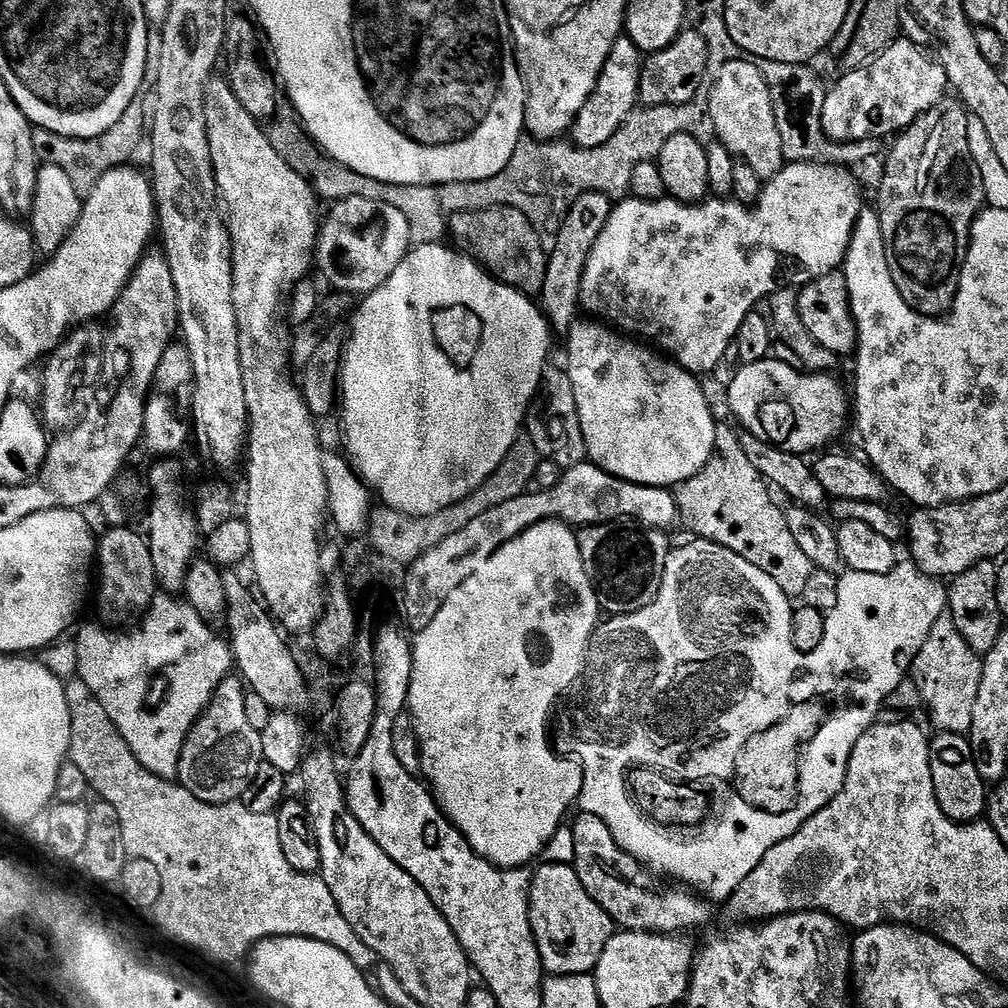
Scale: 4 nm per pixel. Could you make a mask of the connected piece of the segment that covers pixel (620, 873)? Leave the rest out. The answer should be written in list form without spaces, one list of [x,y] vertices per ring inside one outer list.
[[[580,814],[576,820],[576,860],[574,859],[574,867],[580,874],[582,886],[586,886],[586,890],[598,902],[598,906],[602,906],[602,910],[606,910],[609,918],[621,929],[634,932],[688,934],[684,932],[692,932],[695,928],[704,928],[712,920],[713,905],[703,895],[684,886],[665,886],[658,882],[653,873],[638,863],[633,856],[626,854],[626,850],[622,850],[622,846],[618,846],[614,834],[610,834],[606,822],[602,822],[602,818],[597,816]]]

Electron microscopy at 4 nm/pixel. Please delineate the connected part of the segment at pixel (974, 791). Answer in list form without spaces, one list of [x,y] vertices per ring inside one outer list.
[[[941,732],[930,740],[930,770],[934,778],[936,801],[940,809],[957,824],[979,821],[988,807],[988,792],[982,774],[978,774],[978,762],[974,762],[971,739],[959,732]]]

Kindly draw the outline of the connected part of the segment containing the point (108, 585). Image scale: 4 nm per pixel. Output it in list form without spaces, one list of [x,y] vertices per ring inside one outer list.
[[[112,526],[107,531],[104,537],[99,537],[96,550],[98,580],[100,576],[96,608],[101,621],[112,622],[108,620],[124,620],[127,616],[143,613],[152,603],[152,597],[157,595],[158,581],[147,539],[141,533],[139,536],[132,526]]]

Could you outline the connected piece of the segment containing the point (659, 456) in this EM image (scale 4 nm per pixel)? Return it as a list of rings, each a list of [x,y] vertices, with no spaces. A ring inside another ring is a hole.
[[[595,318],[577,319],[576,323],[572,325],[572,329],[566,334],[566,340],[568,340],[568,384],[572,387],[570,400],[576,406],[582,438],[586,442],[588,460],[591,463],[604,472],[617,476],[620,480],[629,480],[631,484],[649,484],[651,488],[679,486],[690,477],[697,476],[706,467],[718,447],[718,423],[716,424],[716,416],[712,413],[712,404],[708,401],[703,386],[696,381],[699,379],[693,373],[688,372],[687,369],[667,355],[661,354],[655,347],[649,346],[639,339],[629,338],[617,331],[615,327]]]

